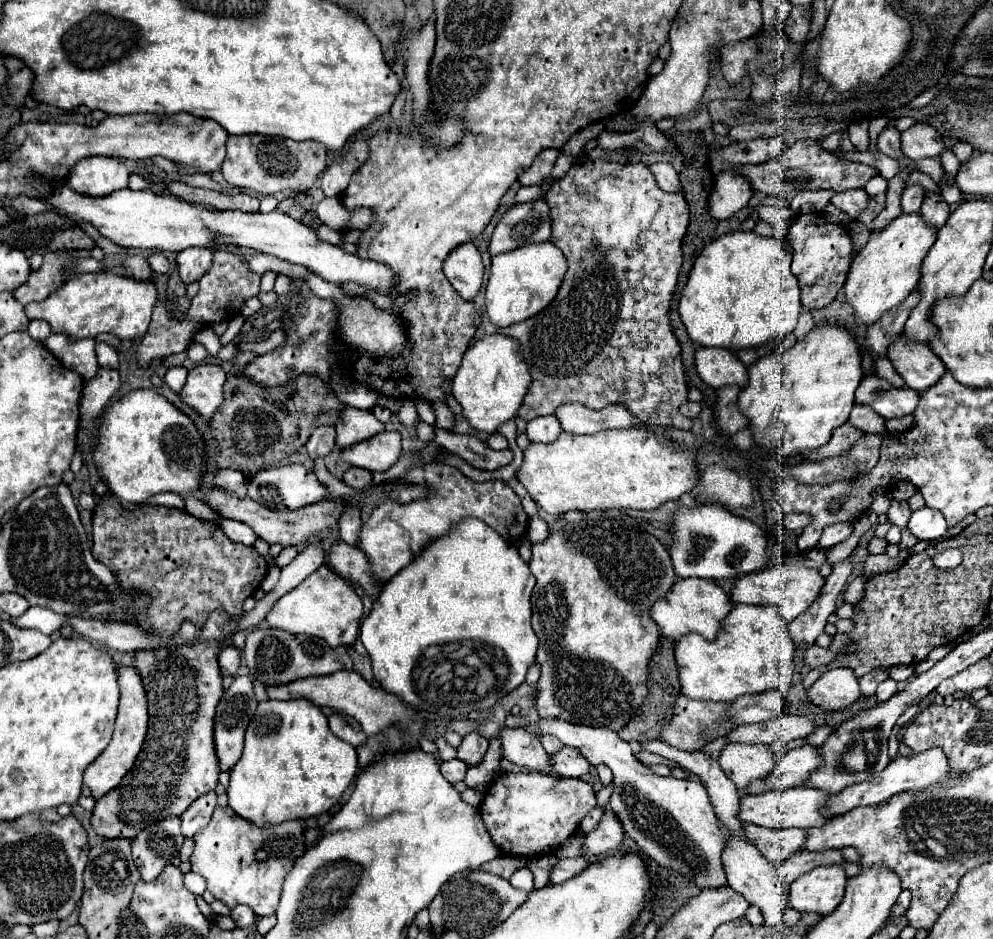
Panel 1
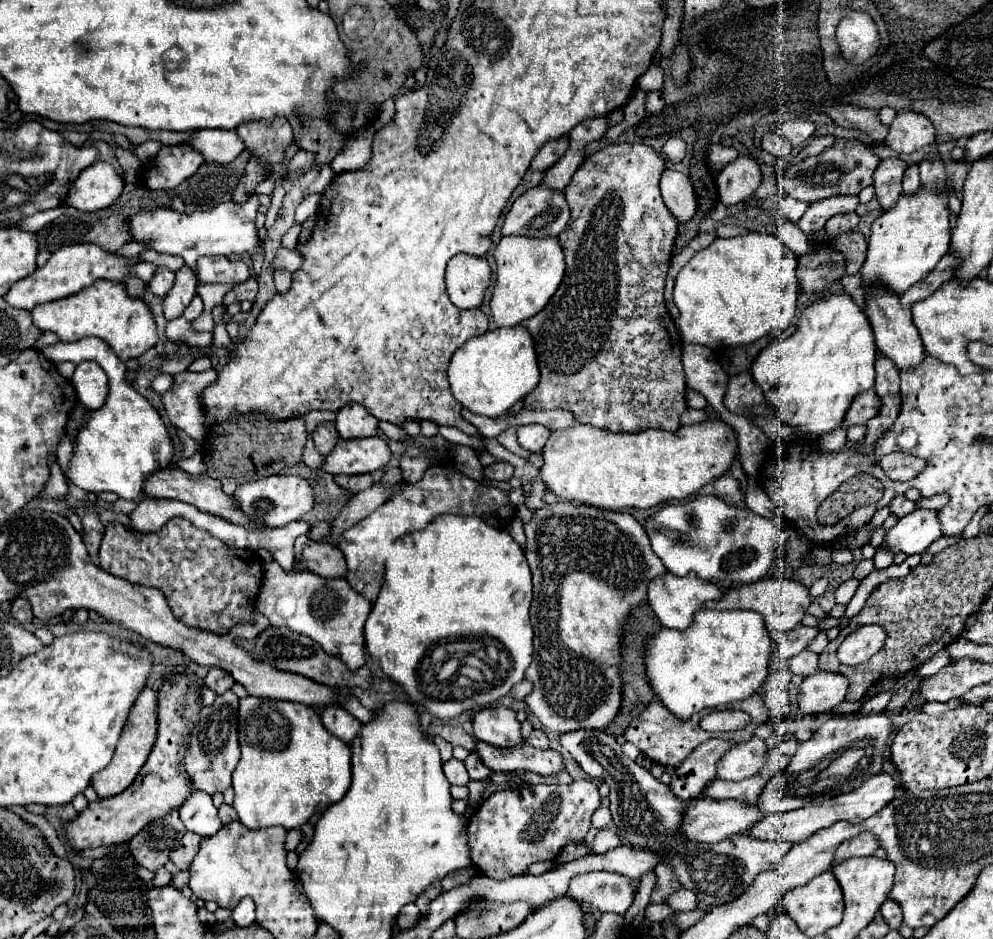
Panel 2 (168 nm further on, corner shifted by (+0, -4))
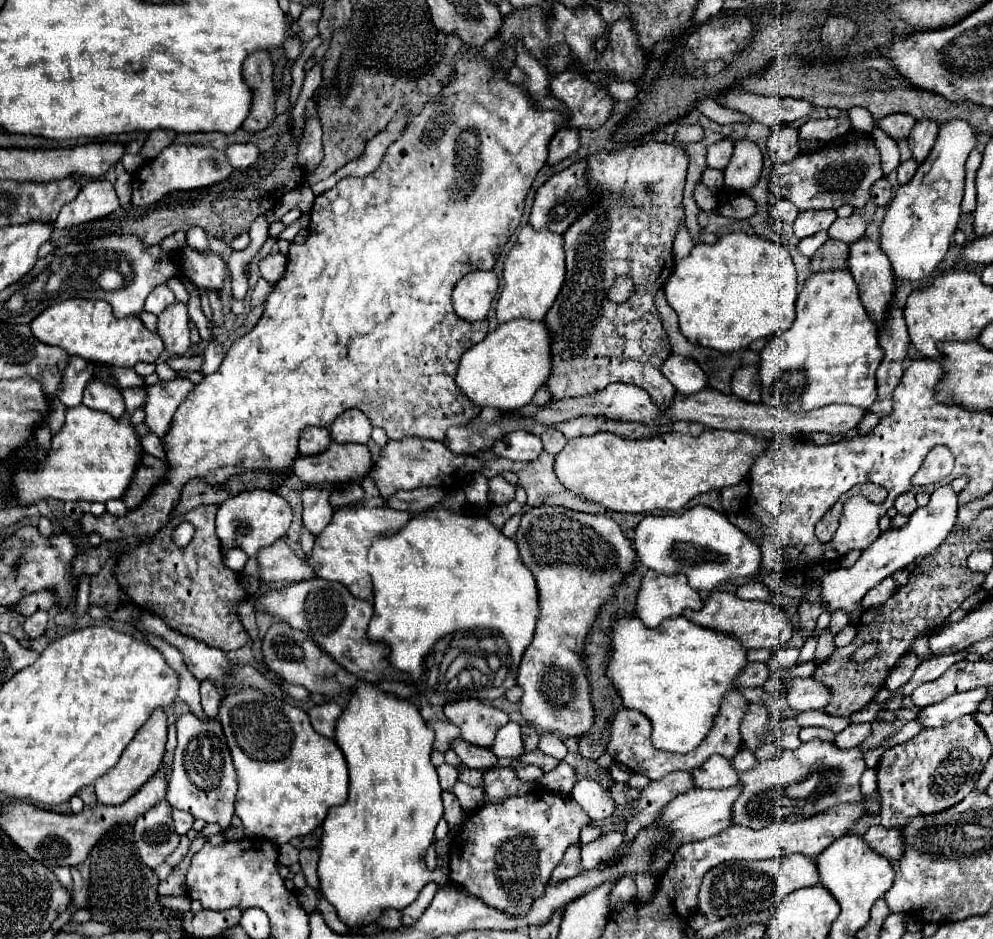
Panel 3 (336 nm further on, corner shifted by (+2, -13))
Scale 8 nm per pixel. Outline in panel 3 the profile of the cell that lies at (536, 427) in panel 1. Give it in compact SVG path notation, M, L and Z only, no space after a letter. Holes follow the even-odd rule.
M511 431L501 441L497 441L491 451L495 455L507 457L511 461L527 461L529 463L541 455L543 443L537 435L531 435L525 431Z

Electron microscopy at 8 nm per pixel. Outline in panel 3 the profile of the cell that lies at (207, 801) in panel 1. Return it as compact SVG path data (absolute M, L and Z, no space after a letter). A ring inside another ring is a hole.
M173 809L173 823L175 823L175 831L179 835L187 835L187 833L193 833L193 823L195 823L195 817L187 811L181 811L181 809Z

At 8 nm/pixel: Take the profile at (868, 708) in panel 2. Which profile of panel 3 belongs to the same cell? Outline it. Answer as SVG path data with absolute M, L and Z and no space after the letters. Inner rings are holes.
M857 723L857 725L849 725L847 729L843 729L841 733L835 735L835 745L841 749L849 749L849 747L859 747L867 737L871 735L871 723Z

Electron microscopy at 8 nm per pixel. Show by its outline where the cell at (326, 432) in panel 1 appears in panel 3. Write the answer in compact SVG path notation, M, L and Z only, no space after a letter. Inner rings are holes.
M307 427L301 431L299 439L299 455L317 455L327 451L331 445L331 433L325 427Z

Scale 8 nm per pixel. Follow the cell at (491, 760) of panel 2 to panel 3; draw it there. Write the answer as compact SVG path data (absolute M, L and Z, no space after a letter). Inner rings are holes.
M455 739L453 745L451 745L451 749L461 757L463 765L467 765L471 769L487 771L487 769L497 767L497 761L499 761L499 757L491 749L477 747L477 745L469 745L463 739Z

